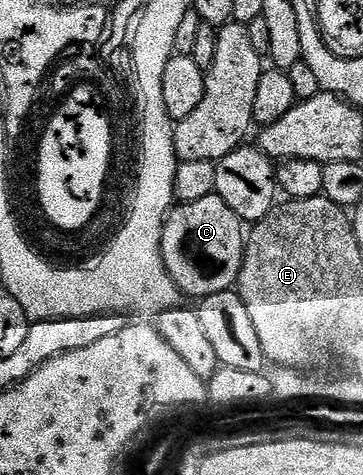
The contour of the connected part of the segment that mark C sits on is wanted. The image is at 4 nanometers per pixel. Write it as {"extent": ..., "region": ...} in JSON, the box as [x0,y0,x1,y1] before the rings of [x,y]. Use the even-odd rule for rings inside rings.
{"extent":[162,193,246,300],"region":[[[216,193],[193,203],[177,205],[164,221],[162,256],[164,267],[180,289],[193,300],[214,296],[237,285],[244,266],[246,226]],[[245,229],[245,230],[244,230]]]}

